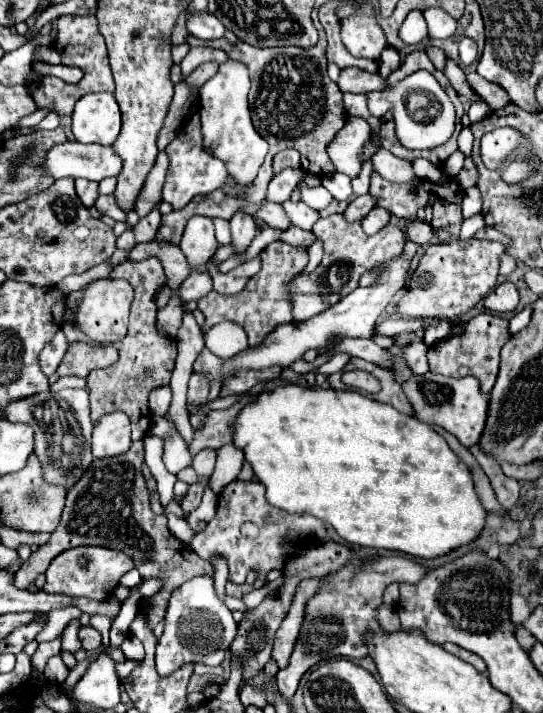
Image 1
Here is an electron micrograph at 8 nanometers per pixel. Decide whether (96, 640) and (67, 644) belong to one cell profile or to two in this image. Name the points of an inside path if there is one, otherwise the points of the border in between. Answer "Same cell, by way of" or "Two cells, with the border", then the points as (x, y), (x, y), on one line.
Two cells, with the border (81, 626), (80, 631), (78, 632), (78, 636), (80, 642), (82, 643), (82, 649)

